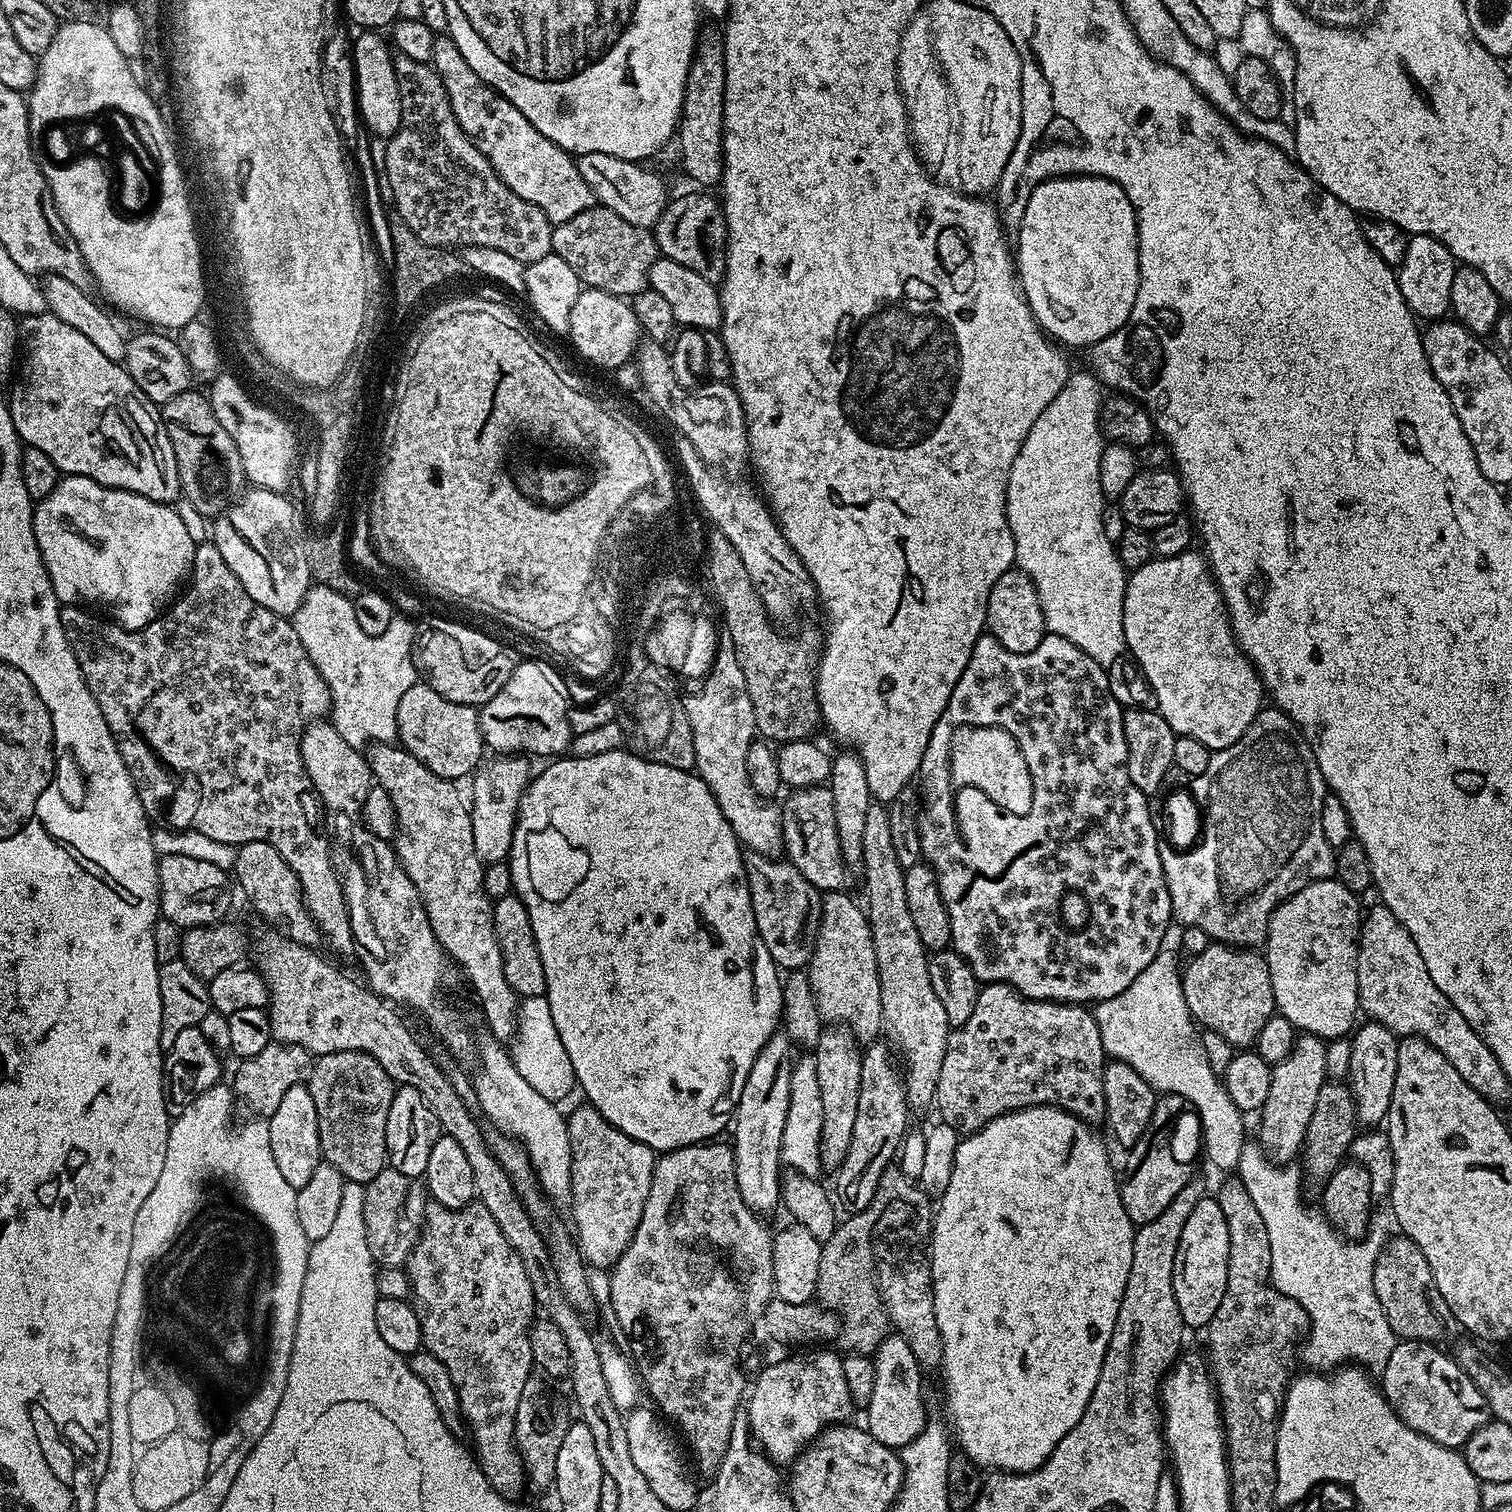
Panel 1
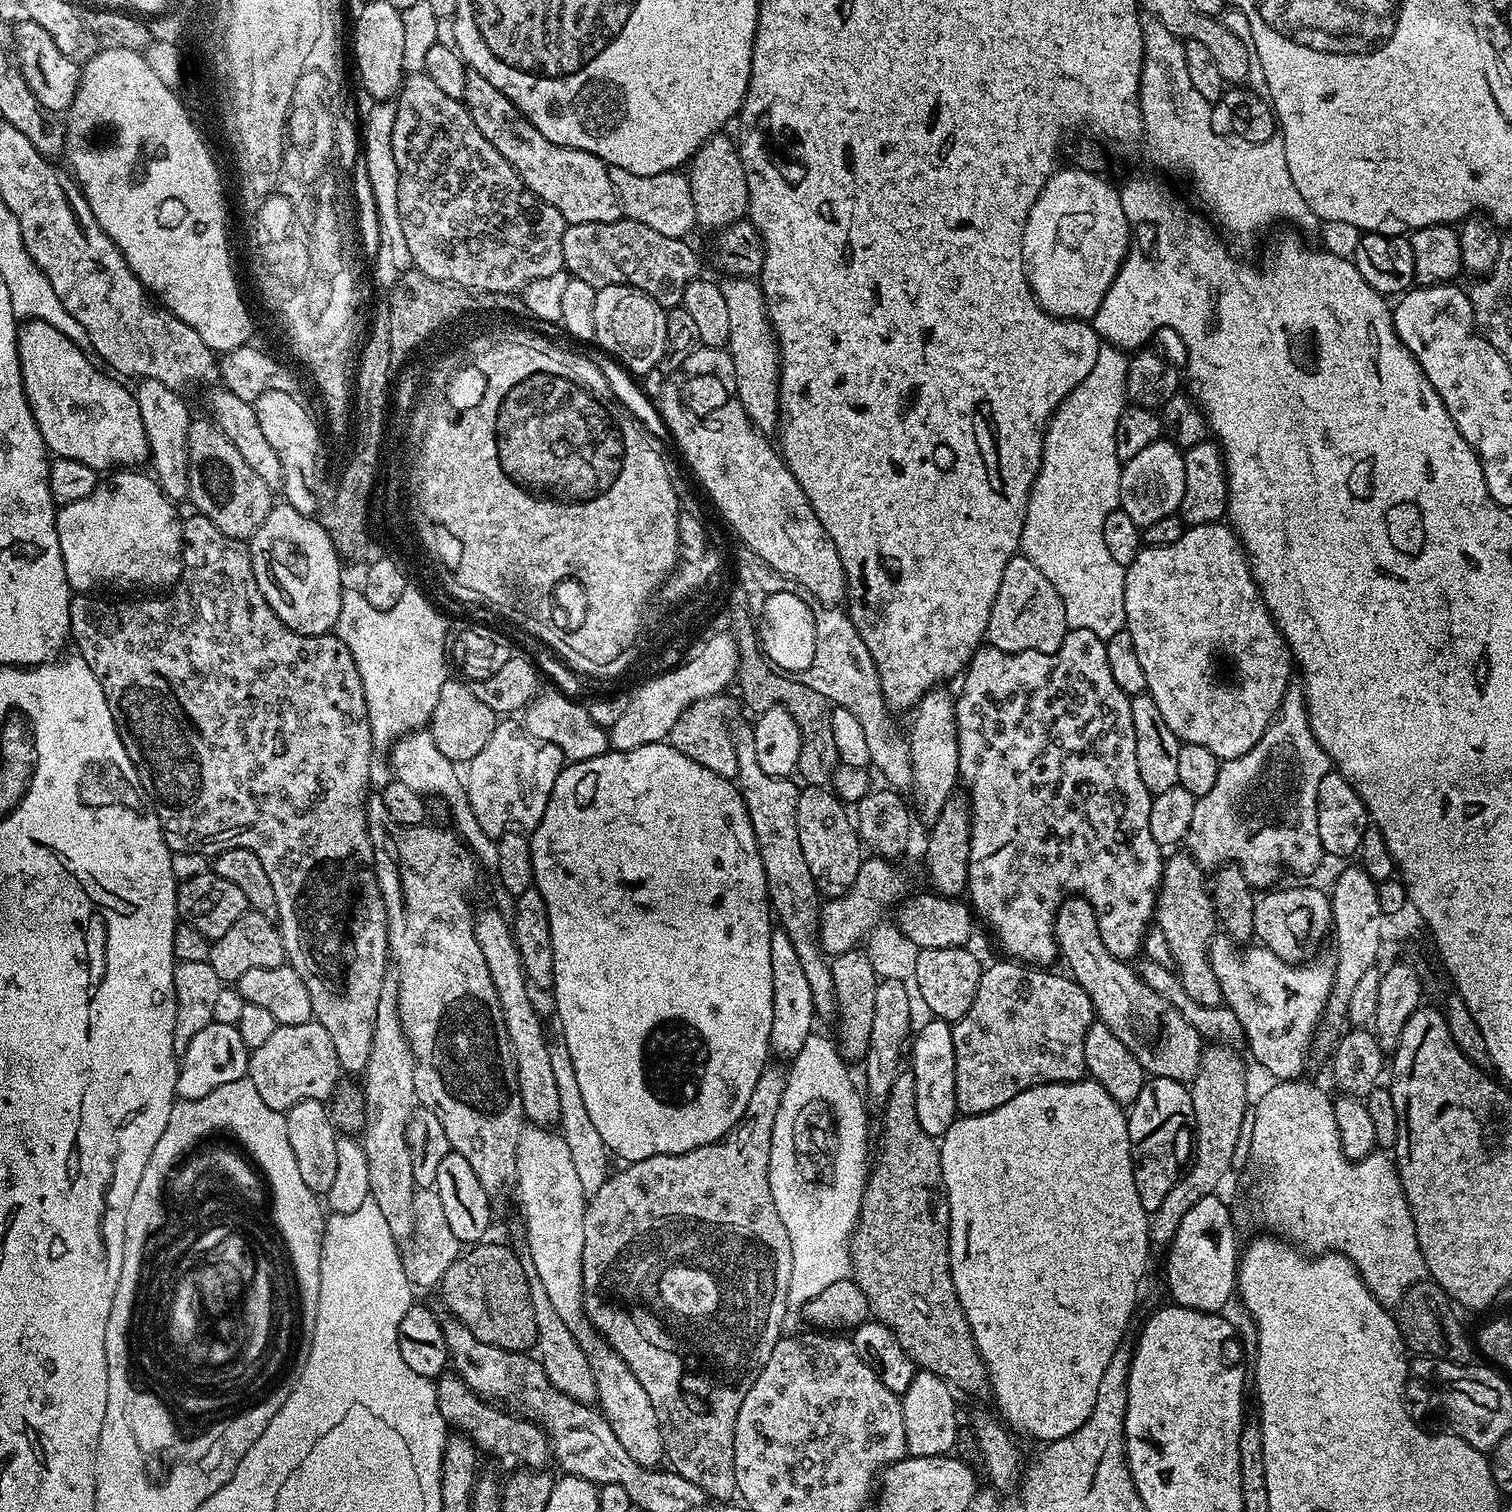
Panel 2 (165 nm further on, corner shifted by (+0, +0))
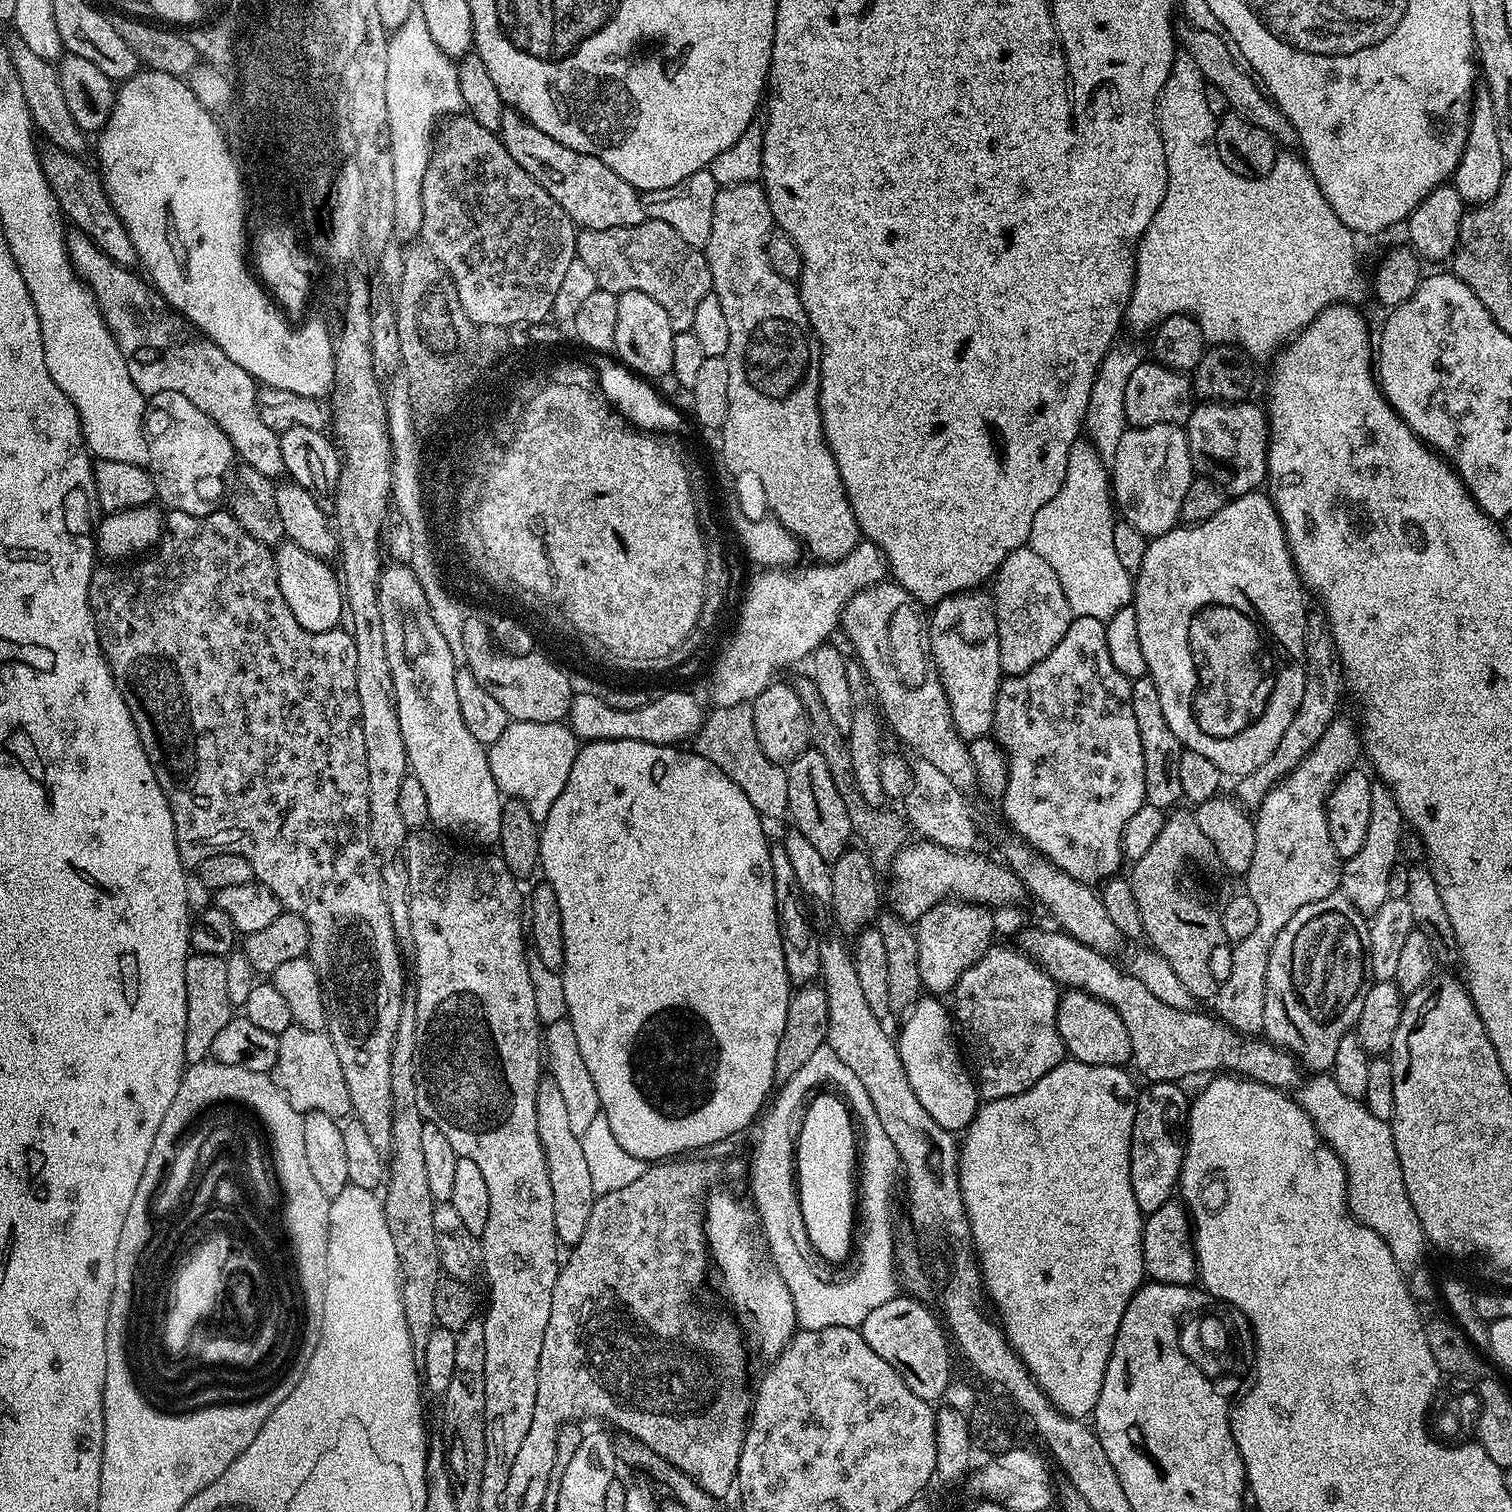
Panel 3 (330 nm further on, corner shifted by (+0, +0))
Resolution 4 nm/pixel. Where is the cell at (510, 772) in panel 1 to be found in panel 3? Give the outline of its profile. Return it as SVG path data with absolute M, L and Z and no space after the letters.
M512 720L506 730L502 730L498 742L487 745L487 750L490 774L494 774L494 782L501 793L520 800L532 817L542 822L550 814L550 806L554 806L558 794L562 794L566 778L570 778L570 766L574 766L578 741L564 722Z

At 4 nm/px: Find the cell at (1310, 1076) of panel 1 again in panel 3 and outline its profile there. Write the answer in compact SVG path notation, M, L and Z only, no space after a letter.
M1383 782L1373 783L1370 790L1370 826L1362 850L1343 861L1340 870L1339 891L1358 911L1374 914L1389 898L1390 870L1401 859L1401 840L1406 833L1406 821L1392 789Z

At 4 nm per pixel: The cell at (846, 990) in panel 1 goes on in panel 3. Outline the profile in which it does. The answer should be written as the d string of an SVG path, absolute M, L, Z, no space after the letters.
M811 746L804 749L798 758L787 765L788 781L786 782L786 798L788 799L788 816L793 820L795 831L801 832L826 858L834 862L850 846L848 839L853 839L854 833L850 814L846 814L846 802L842 802L842 794L838 794L838 786L834 786L834 777L830 775L830 766L826 758Z

